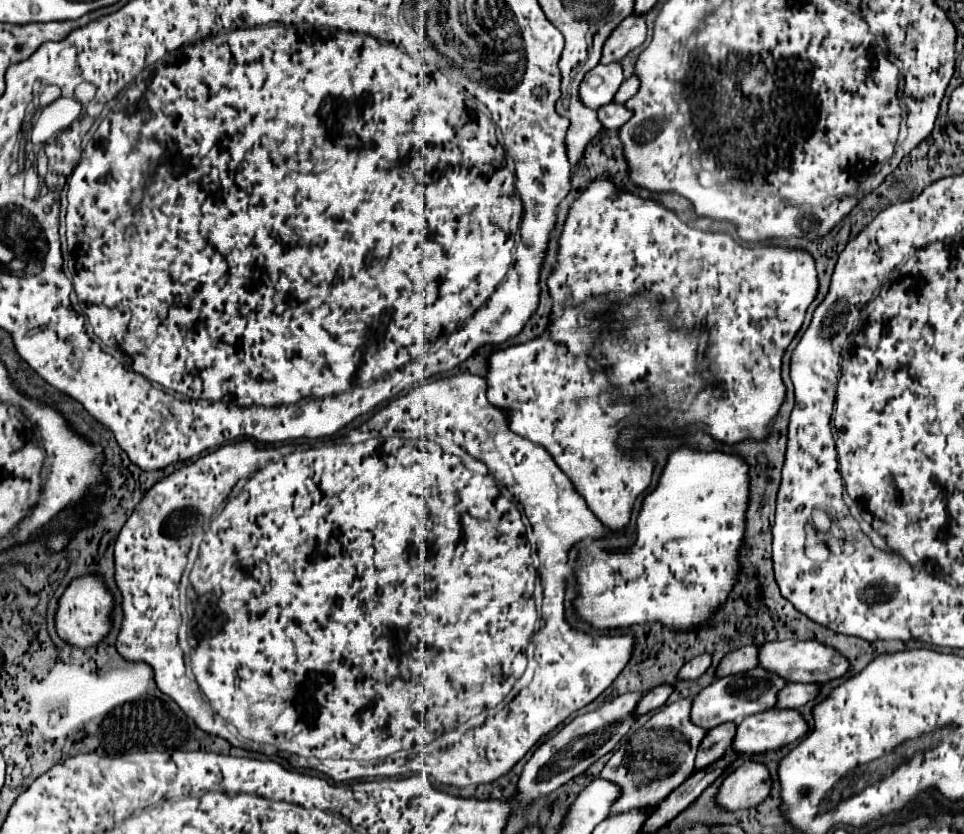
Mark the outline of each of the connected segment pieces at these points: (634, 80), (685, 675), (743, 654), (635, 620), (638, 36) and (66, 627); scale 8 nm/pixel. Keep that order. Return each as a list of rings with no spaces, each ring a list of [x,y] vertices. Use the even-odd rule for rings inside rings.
[[[633,75],[633,77],[629,77],[629,79],[623,81],[623,85],[619,87],[619,91],[617,91],[617,95],[615,95],[613,101],[617,101],[617,103],[627,103],[627,99],[637,93],[637,89],[639,89],[639,77]]]
[[[703,653],[703,655],[691,659],[689,663],[685,663],[681,667],[679,679],[697,679],[697,677],[701,677],[709,669],[709,665],[711,665],[711,655]]]
[[[749,645],[749,647],[741,647],[737,651],[731,651],[723,657],[723,661],[717,667],[717,677],[725,677],[725,675],[735,675],[735,673],[743,673],[749,669],[755,669],[759,665],[759,647]]]
[[[677,449],[667,461],[657,489],[643,499],[637,517],[637,543],[631,551],[587,551],[577,561],[575,575],[579,597],[575,599],[575,607],[579,617],[597,629],[631,627],[647,621],[661,621],[671,629],[689,629],[713,615],[735,585],[739,569],[739,549],[743,545],[741,539],[749,493],[747,469],[747,463],[735,455]]]
[[[629,15],[627,19],[623,19],[623,23],[619,23],[619,27],[607,39],[601,63],[621,61],[629,51],[643,45],[645,37],[647,37],[647,23],[643,15]]]
[[[89,575],[89,577],[75,579],[65,589],[65,593],[59,601],[57,615],[55,615],[55,627],[57,627],[59,637],[75,647],[91,647],[91,645],[99,643],[111,627],[111,623],[109,623],[111,607],[113,607],[113,599],[111,599],[109,591],[103,587],[103,581],[99,577]]]

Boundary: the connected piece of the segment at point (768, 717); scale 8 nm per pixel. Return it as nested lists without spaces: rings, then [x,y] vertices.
[[[773,707],[771,711],[743,719],[737,725],[737,735],[731,747],[741,755],[765,753],[799,741],[807,731],[809,725],[797,709]]]

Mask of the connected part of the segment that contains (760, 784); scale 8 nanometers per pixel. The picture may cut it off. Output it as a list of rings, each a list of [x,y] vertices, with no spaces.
[[[745,761],[735,769],[721,785],[717,803],[727,811],[757,807],[763,799],[769,797],[771,777],[769,769],[761,761]]]

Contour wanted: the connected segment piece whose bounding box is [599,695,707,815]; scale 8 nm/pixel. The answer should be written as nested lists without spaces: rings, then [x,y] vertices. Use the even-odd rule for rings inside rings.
[[[689,695],[685,699],[679,699],[677,703],[671,703],[663,707],[661,711],[655,711],[649,715],[645,723],[641,723],[611,755],[607,765],[603,767],[601,775],[603,779],[609,779],[617,783],[623,791],[623,795],[617,799],[617,803],[611,807],[611,815],[629,811],[633,807],[655,807],[663,799],[669,797],[671,791],[675,791],[693,771],[695,771],[695,755],[699,751],[699,743],[703,741],[703,727],[697,727],[691,723],[691,703],[695,695]]]

